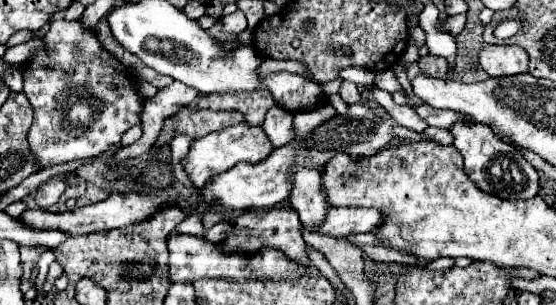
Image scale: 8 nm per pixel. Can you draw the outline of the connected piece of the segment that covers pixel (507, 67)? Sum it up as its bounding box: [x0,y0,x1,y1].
[480,46,528,78]

